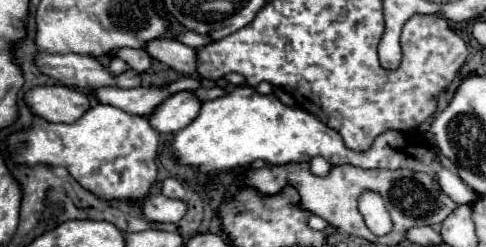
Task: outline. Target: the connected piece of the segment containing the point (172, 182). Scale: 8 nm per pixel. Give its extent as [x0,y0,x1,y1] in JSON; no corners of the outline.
[162,177,186,199]

